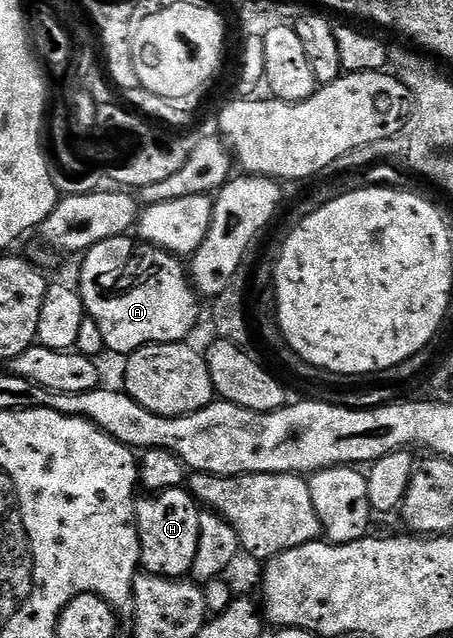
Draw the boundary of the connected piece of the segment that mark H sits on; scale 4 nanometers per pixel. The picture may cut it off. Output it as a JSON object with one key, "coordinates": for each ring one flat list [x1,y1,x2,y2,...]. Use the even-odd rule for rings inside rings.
{"coordinates":[[185,488,155,492,136,509,138,538,142,544,141,568,161,577,185,578,193,570,196,547,200,543,200,505]]}

